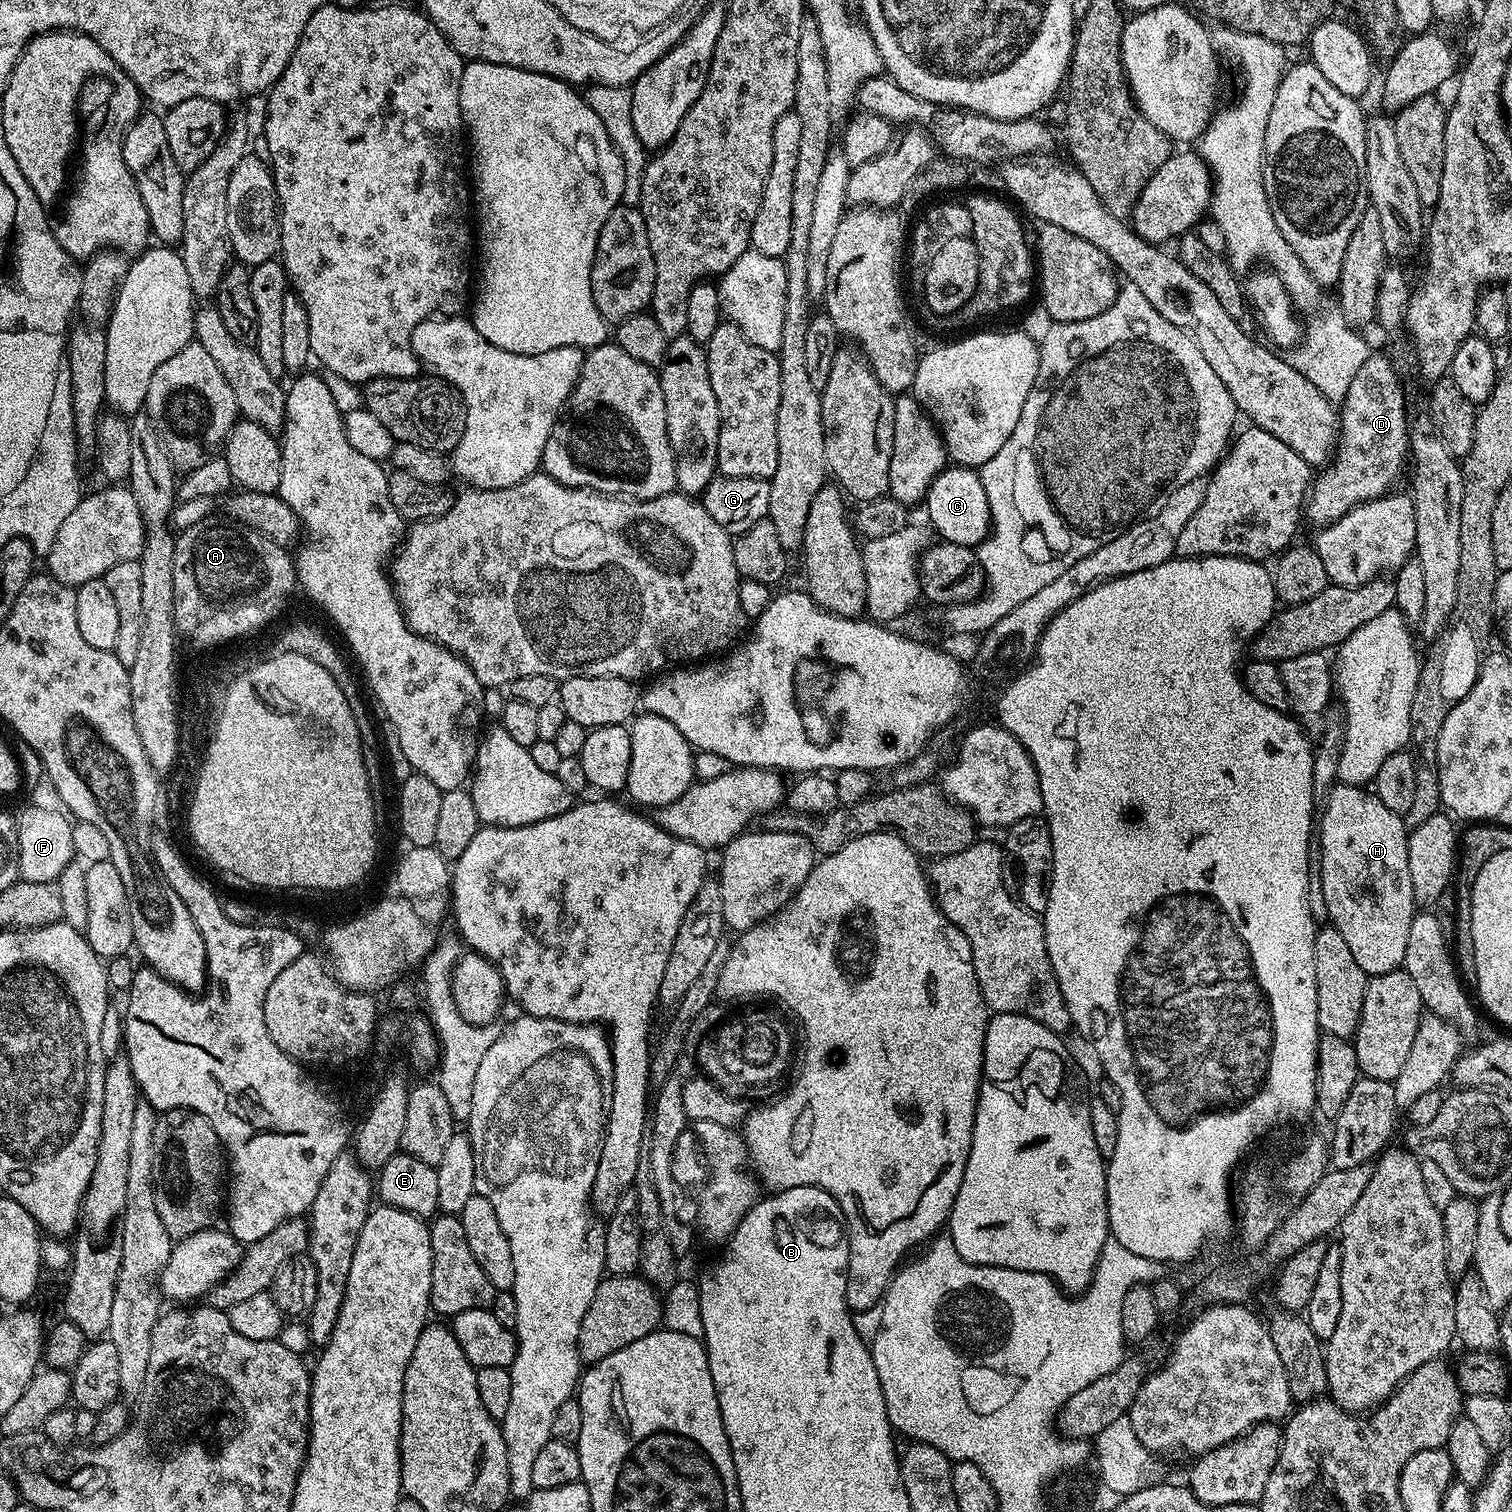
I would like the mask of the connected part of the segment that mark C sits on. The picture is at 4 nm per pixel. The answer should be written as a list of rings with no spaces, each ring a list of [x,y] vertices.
[[[945,467],[930,486],[926,501],[927,508],[929,520],[927,523],[931,525],[934,532],[936,527],[936,532],[940,535],[937,537],[941,541],[949,544],[976,548],[992,531],[990,502],[986,498],[986,490],[980,481],[979,471],[975,468]]]

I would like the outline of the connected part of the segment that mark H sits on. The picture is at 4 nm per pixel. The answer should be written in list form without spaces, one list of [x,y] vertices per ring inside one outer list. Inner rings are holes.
[[[1337,783],[1323,804],[1324,813],[1318,816],[1318,859],[1322,894],[1326,898],[1331,927],[1339,930],[1354,954],[1354,962],[1358,962],[1369,977],[1392,972],[1403,965],[1410,922],[1418,911],[1414,890],[1410,886],[1409,829],[1394,810],[1382,806],[1375,791],[1364,786]]]

